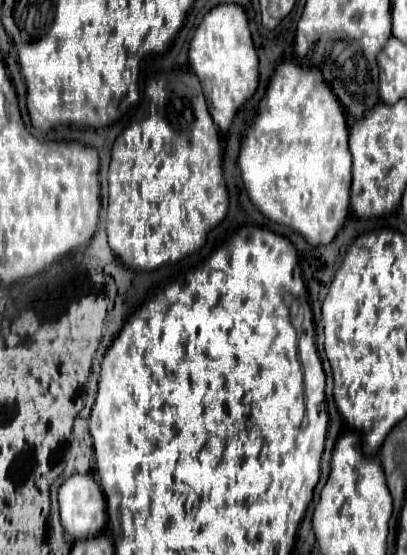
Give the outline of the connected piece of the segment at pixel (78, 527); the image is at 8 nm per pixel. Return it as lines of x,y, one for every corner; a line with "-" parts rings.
73,474
59,488
61,524
71,538
95,536
107,522
105,496
93,474

